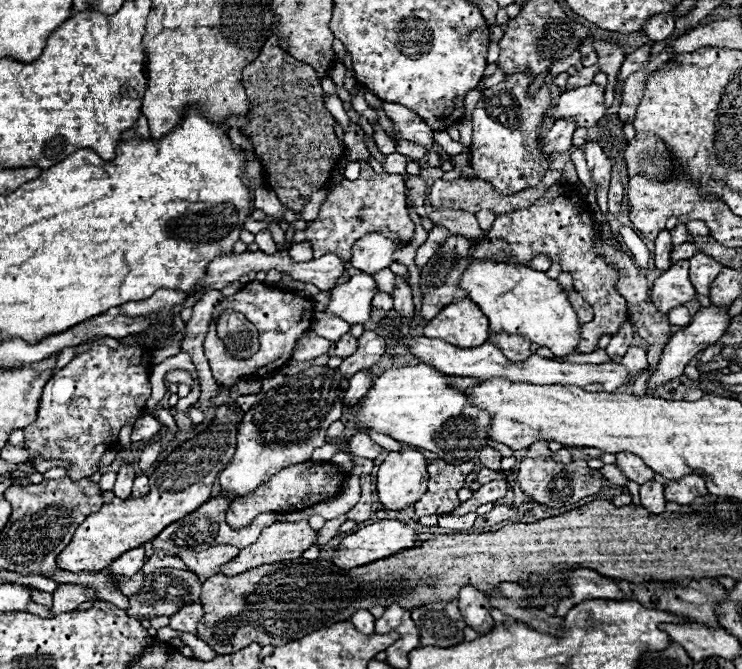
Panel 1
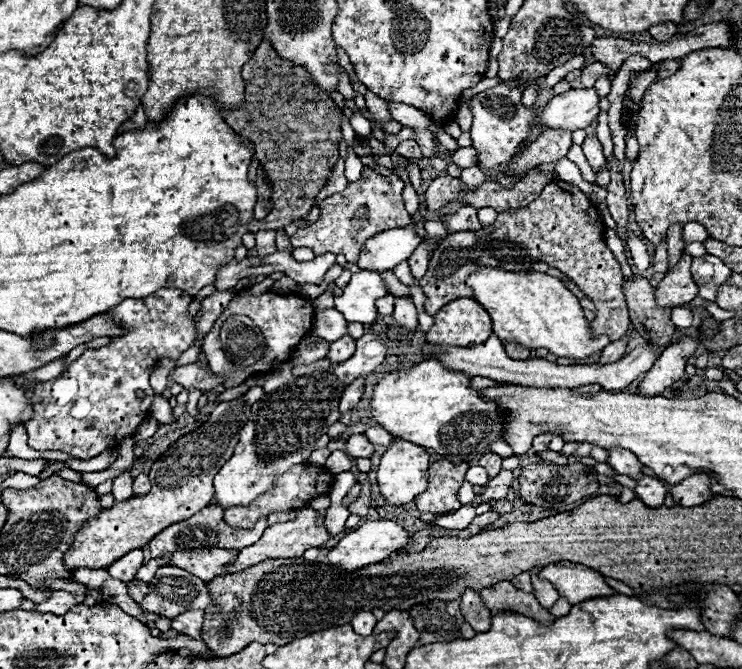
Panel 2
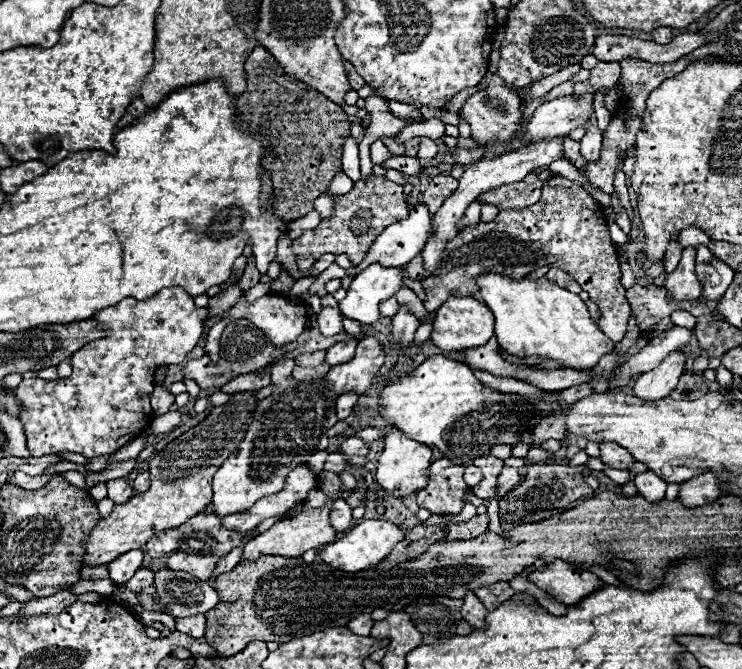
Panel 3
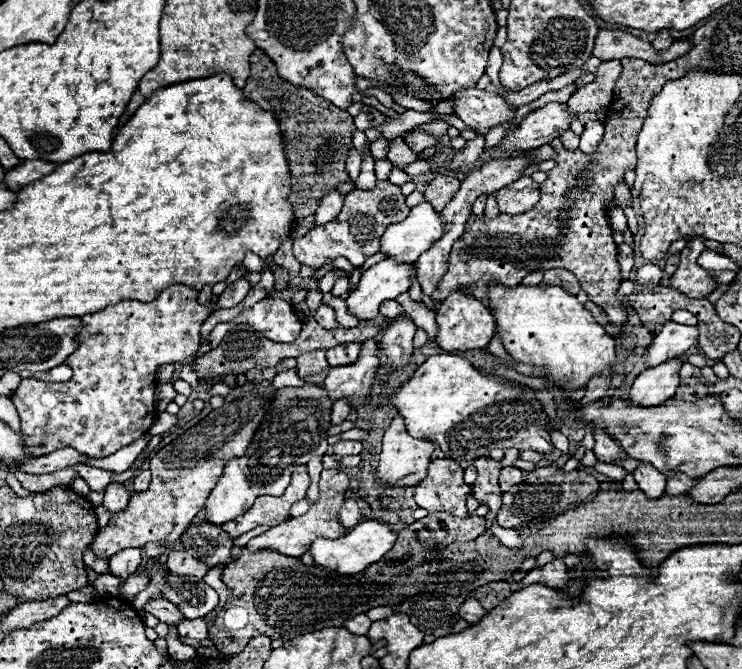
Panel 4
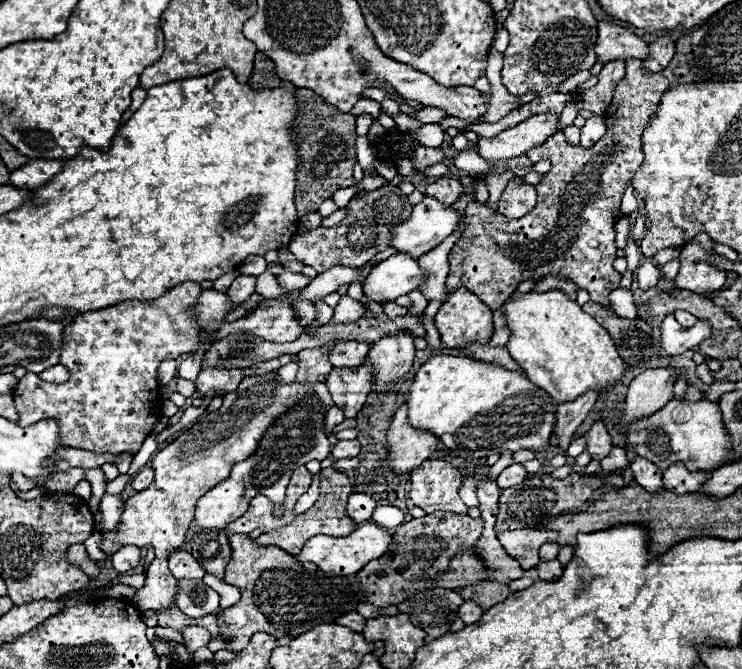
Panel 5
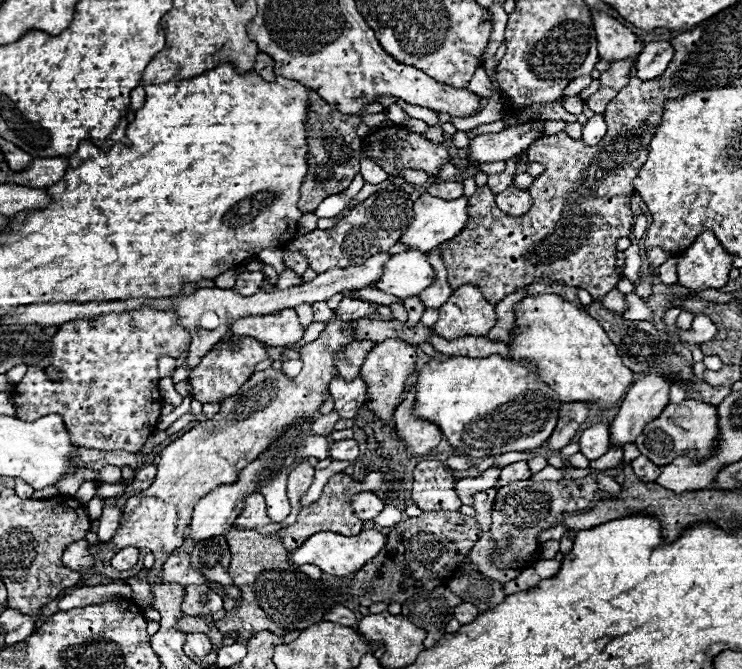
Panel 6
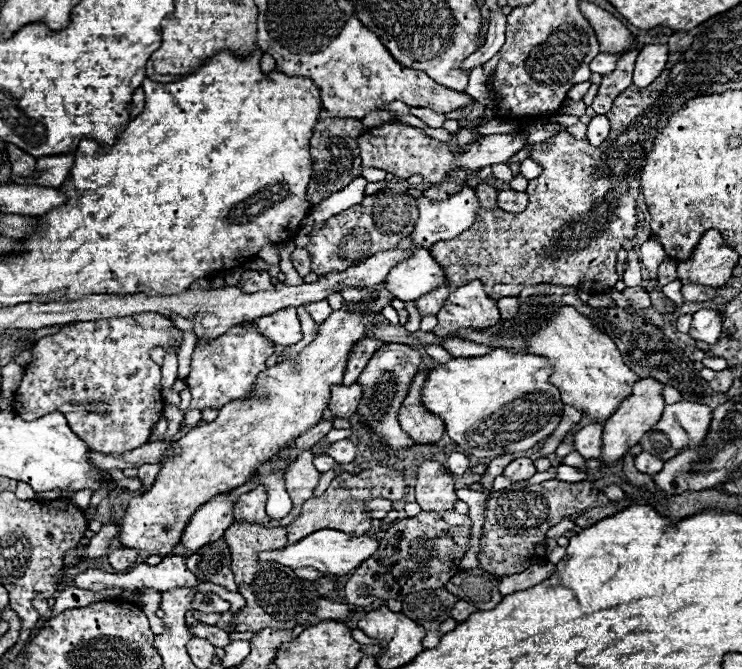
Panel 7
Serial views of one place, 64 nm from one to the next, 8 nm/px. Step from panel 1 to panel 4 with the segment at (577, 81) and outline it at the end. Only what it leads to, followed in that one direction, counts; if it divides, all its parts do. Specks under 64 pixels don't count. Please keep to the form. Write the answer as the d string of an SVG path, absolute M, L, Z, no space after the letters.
M618 60L602 62L602 66L596 72L596 80L584 88L578 88L572 98L568 100L568 112L570 116L578 116L582 112L598 112L606 108L612 100L614 84L622 74L622 64Z

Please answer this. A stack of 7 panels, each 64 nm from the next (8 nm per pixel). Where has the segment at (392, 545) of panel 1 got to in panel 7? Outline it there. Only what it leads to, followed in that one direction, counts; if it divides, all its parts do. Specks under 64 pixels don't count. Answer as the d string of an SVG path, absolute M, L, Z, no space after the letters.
M324 528L324 530L316 530L312 534L308 534L306 538L302 538L300 542L288 544L280 550L266 550L258 554L260 562L276 562L280 566L288 566L288 568L304 568L304 566L312 566L322 574L332 574L332 576L344 576L350 570L354 570L356 566L360 566L360 562L364 562L366 558L370 558L374 552L378 550L378 540L372 536L348 536L340 530L332 530L332 528Z

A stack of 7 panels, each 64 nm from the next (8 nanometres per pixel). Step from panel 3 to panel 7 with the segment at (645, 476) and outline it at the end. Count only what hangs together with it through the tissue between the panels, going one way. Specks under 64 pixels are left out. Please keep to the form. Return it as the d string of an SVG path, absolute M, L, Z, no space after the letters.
M642 452L642 454L638 454L638 456L636 456L634 464L636 464L636 468L638 468L640 472L654 476L656 472L660 472L660 470L662 470L662 464L664 464L664 462L662 462L660 458L656 458L654 454Z

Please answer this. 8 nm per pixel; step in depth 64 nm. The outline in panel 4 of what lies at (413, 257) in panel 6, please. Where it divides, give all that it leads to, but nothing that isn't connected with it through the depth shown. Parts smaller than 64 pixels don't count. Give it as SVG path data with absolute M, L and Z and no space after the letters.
M386 258L370 266L358 288L348 296L348 308L360 320L372 320L378 314L380 302L394 300L412 286L412 264Z

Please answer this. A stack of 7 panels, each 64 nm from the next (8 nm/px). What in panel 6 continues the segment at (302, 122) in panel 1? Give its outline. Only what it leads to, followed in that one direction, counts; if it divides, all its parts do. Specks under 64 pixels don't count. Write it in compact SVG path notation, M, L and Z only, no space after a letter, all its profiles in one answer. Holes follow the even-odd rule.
M258 52L254 70L256 70L264 80L268 80L268 82L274 82L272 78L276 78L276 76L274 76L274 60L272 60L268 54L264 54L264 52ZM316 92L310 94L310 116L308 116L308 176L300 188L298 206L304 214L318 208L318 204L332 194L348 188L354 176L360 172L360 146L362 138L356 134L360 116L340 114L330 108Z

